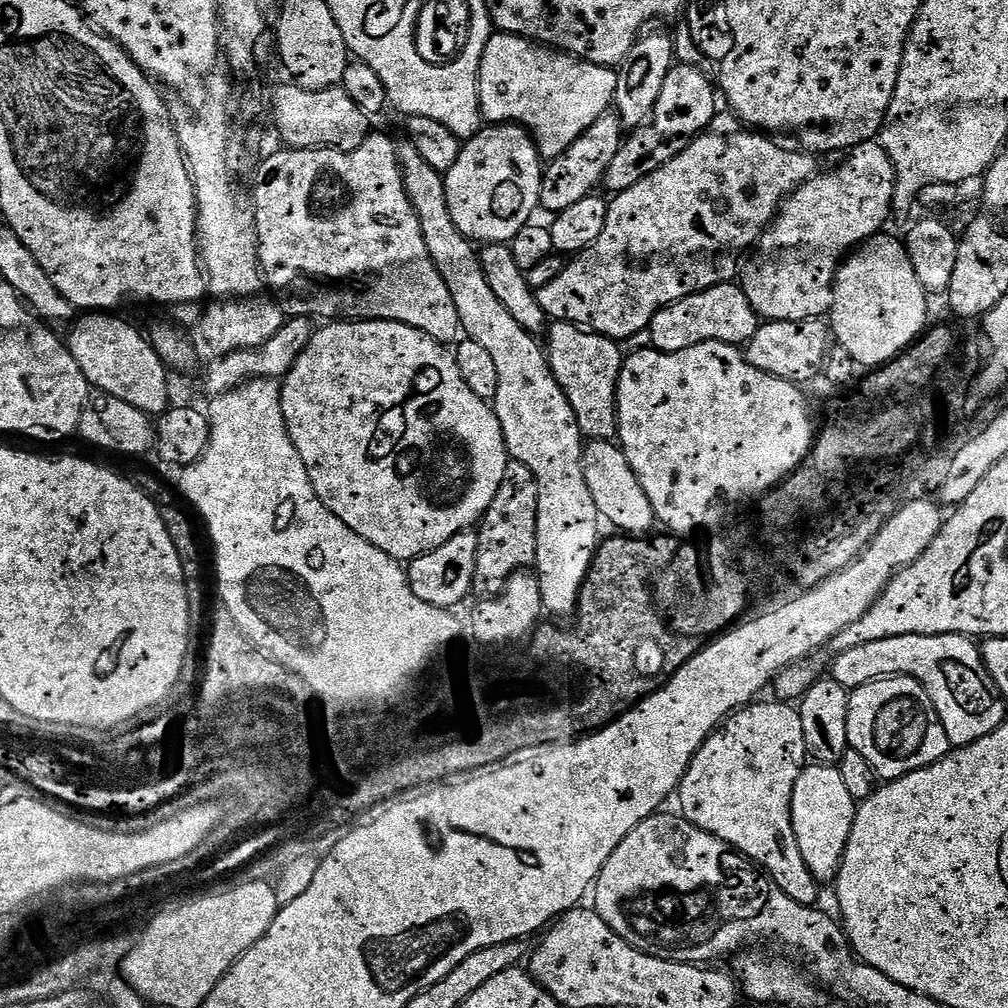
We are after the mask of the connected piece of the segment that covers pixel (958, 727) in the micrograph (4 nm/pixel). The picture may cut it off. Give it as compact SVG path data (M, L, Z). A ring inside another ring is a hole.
M906 634L882 638L878 642L866 642L866 646L854 646L854 650L835 653L834 659L836 661L830 664L831 679L849 690L890 676L909 676L924 685L946 730L949 745L957 748L965 748L968 744L978 742L978 738L986 738L986 734L1005 723L1006 701L994 686L973 637L958 634Z

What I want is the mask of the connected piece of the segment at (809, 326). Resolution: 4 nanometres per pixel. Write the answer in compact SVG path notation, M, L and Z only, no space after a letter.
M823 319L773 320L761 323L760 328L746 345L748 361L766 374L774 374L783 380L790 380L797 386L805 386L824 370L830 347L830 328Z

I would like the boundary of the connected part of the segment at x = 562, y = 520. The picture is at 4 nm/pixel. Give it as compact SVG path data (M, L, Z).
M406 138L397 143L396 153L400 159L406 194L414 206L414 214L418 214L418 222L422 226L422 238L426 238L426 250L430 250L430 258L434 266L438 266L438 274L442 274L442 282L446 282L446 290L450 290L450 298L454 298L454 310L458 310L463 335L481 346L486 346L495 368L498 369L498 394L494 407L498 422L502 426L508 455L511 459L522 462L522 466L529 468L530 474L534 474L538 482L538 534L534 575L540 582L541 602L549 613L552 611L556 616L571 617L577 611L580 603L580 587L588 577L592 560L602 539L600 533L602 517L598 506L594 506L590 486L586 486L585 437L580 434L580 427L574 418L574 410L562 386L558 386L558 382L552 377L552 368L548 365L548 358L541 341L539 344L536 341L539 339L533 333L522 330L522 326L518 326L518 322L514 322L514 318L506 311L506 306L498 302L494 290L490 290L490 282L486 282L486 274L480 265L480 257L473 241L466 239L454 226L449 207L446 206L442 173L434 170L434 166L428 165L422 159L422 154L418 154L418 150L414 150L414 146Z

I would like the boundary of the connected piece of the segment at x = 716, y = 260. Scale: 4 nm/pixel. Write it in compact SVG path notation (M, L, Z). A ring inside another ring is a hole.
M721 111L710 126L689 140L682 154L644 176L630 190L611 197L606 230L602 230L598 242L585 252L573 255L558 278L537 291L542 310L553 321L575 324L625 342L643 333L658 310L695 292L735 281L742 264L739 252L747 253L759 241L775 220L784 197L818 172L815 155L795 147L783 148L772 140L775 139L763 131L742 126L742 121L731 111Z

